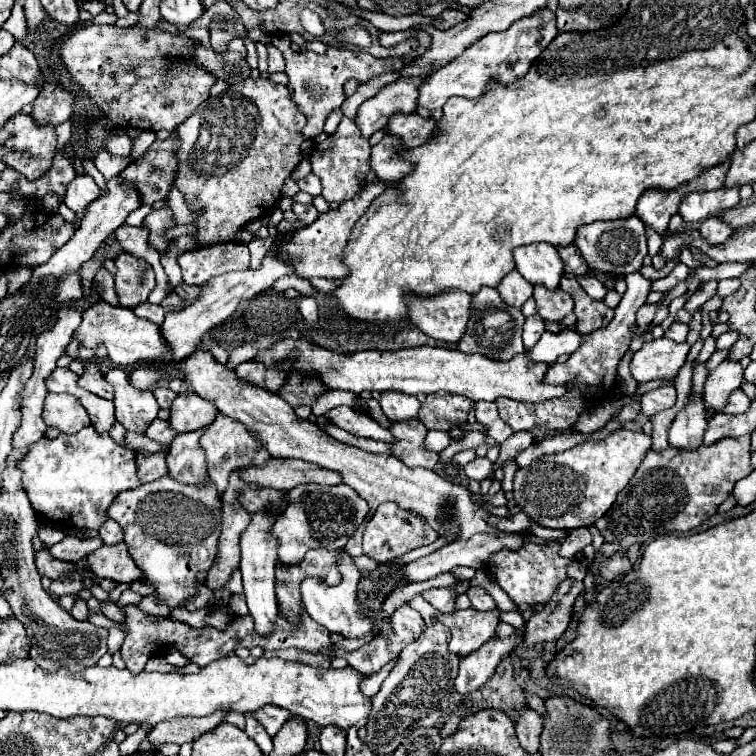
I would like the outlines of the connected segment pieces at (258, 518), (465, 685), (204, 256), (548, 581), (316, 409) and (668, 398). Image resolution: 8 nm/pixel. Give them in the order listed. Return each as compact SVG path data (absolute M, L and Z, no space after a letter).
M263 513L251 515L251 527L245 529L241 537L241 573L243 573L243 589L249 607L249 615L255 621L255 631L261 637L269 637L273 633L277 621L277 597L275 597L275 539L269 535L275 517L263 517Z
M521 633L519 637L507 637L507 639L495 637L493 641L481 645L475 653L463 657L459 665L459 675L455 679L455 691L459 695L469 695L481 689L491 679L501 659L505 659L521 643L521 639L523 639Z
M219 243L185 251L177 257L187 285L203 285L215 275L229 271L245 271L250 266L250 250L245 243Z
M521 533L523 547L519 551L497 551L489 557L491 575L495 577L497 585L509 595L509 599L517 605L533 605L533 603L547 603L551 595L559 589L559 583L567 579L567 565L573 559L559 555L559 541L553 539L541 539L531 533Z
M327 391L327 393L319 395L319 397L313 401L311 413L313 413L315 417L319 417L319 415L325 415L325 413L329 413L331 409L335 409L335 407L339 407L339 405L349 405L349 407L351 407L351 401L353 401L353 399L355 399L353 393Z
M669 385L643 393L643 397L641 397L641 411L647 417L653 417L659 411L665 411L673 405L675 405L675 387L669 387Z

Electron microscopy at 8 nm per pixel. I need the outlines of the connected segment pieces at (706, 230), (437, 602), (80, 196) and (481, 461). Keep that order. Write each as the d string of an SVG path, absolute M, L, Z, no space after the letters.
M711 217L711 219L705 219L705 221L701 223L699 233L701 233L701 237L703 237L709 245L721 245L721 243L725 243L725 241L731 237L733 229L727 227L727 225L723 225L721 221L715 221L715 217Z
M453 587L447 589L429 589L423 593L423 597L441 613L455 613L455 601L457 601L457 591Z
M79 175L75 177L69 185L67 185L67 193L65 193L65 205L75 211L75 213L83 213L83 209L95 201L95 197L99 197L101 191L95 183L93 177L89 175Z
M476 457L463 467L463 471L468 478L482 481L488 477L492 466L493 463L486 457Z

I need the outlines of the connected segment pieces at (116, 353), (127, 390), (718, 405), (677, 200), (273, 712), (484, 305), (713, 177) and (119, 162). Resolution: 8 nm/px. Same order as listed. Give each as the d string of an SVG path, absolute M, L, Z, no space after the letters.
M97 301L91 307L83 309L83 321L75 331L75 339L81 347L95 349L99 345L105 345L109 359L117 365L133 365L143 361L169 361L171 353L163 341L163 335L159 331L159 325L151 323L149 319L139 319L131 309L127 307L113 307L107 301Z
M111 369L105 379L115 387L115 417L127 429L145 433L147 425L157 417L159 405L151 391L139 393L127 383L123 369Z
M723 361L705 381L703 391L703 405L709 413L719 413L725 409L729 395L741 385L743 381L743 367L735 361Z
M697 181L681 185L679 189L673 189L671 193L655 193L651 189L651 191L643 193L643 197L639 197L635 217L639 217L645 227L651 227L659 235L663 235L663 233L667 233L671 215L675 215L679 211L681 201L693 191L701 191Z
M265 705L263 709L255 711L253 715L255 719L259 719L259 723L263 723L263 727L267 729L267 733L273 737L287 719L291 719L291 713L281 709L281 707L275 707L275 705Z
M481 289L473 297L471 305L471 319L467 323L467 331L463 339L459 341L459 351L463 353L479 353L483 357L489 357L493 361L511 361L515 355L523 353L523 341L521 341L521 329L525 323L525 315L521 309L503 305L497 289Z
M715 165L711 169L707 169L705 175L705 191L713 191L723 187L723 173L727 173L727 165Z
M109 132L105 145L97 151L97 155L95 155L95 165L97 165L97 169L103 173L103 177L109 181L109 179L113 179L113 177L117 177L133 159L131 159L131 155L129 157L115 157L115 155L111 155L109 151L107 151L107 143L110 141L110 135L112 132Z

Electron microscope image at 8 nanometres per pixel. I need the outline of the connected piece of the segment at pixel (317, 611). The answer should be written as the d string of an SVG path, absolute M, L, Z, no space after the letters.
M341 549L337 553L337 561L339 561L339 571L341 571L341 583L335 587L321 587L321 583L317 579L305 579L301 585L301 597L303 597L303 607L309 613L311 619L315 619L317 623L321 623L323 627L327 627L331 633L339 633L347 639L359 639L367 633L373 635L385 635L391 631L391 617L385 617L385 613L379 611L365 611L365 607L357 601L357 593L355 593L355 579L361 579L361 571L353 565L353 557Z

